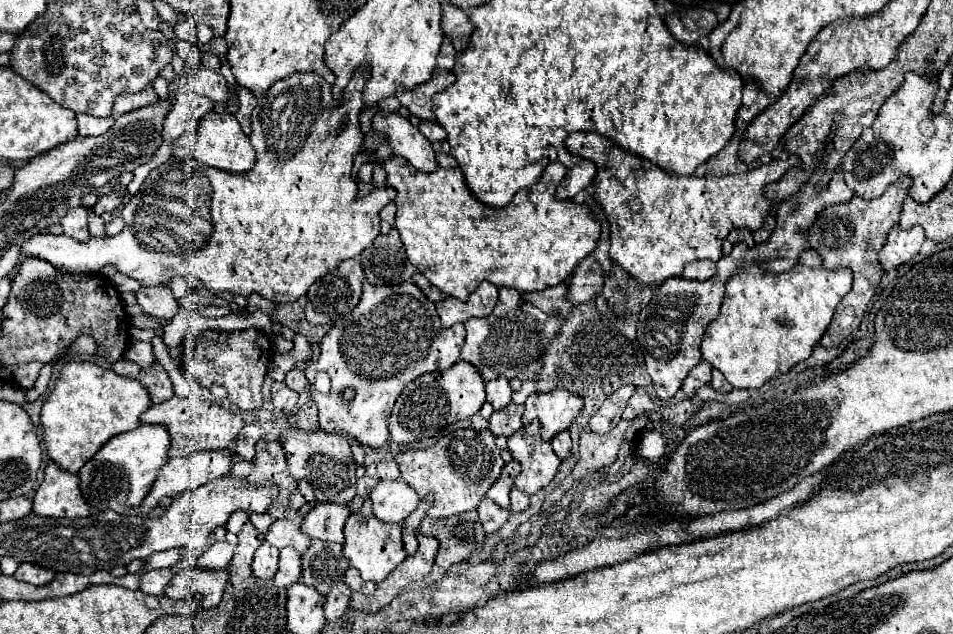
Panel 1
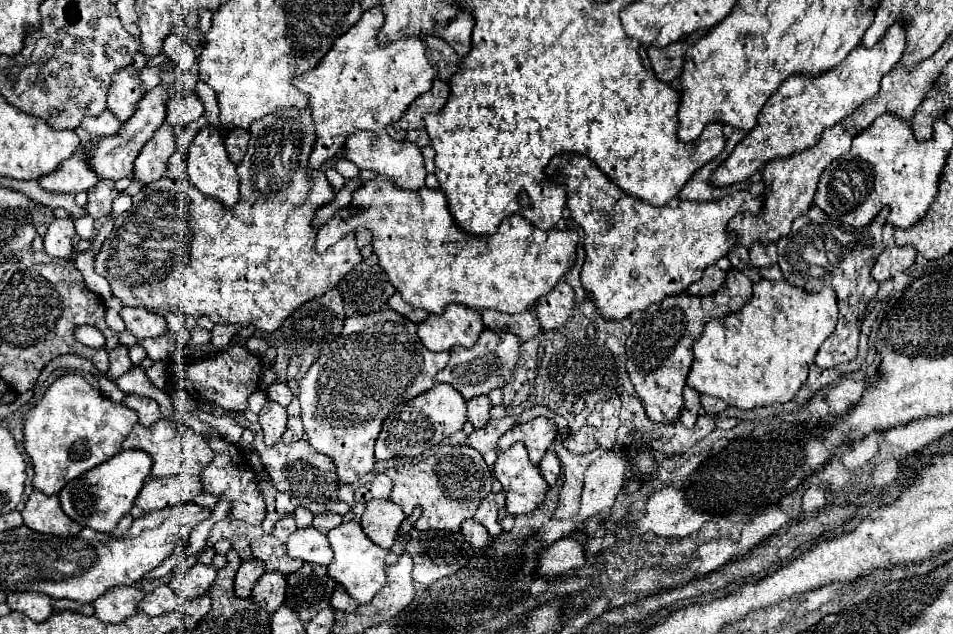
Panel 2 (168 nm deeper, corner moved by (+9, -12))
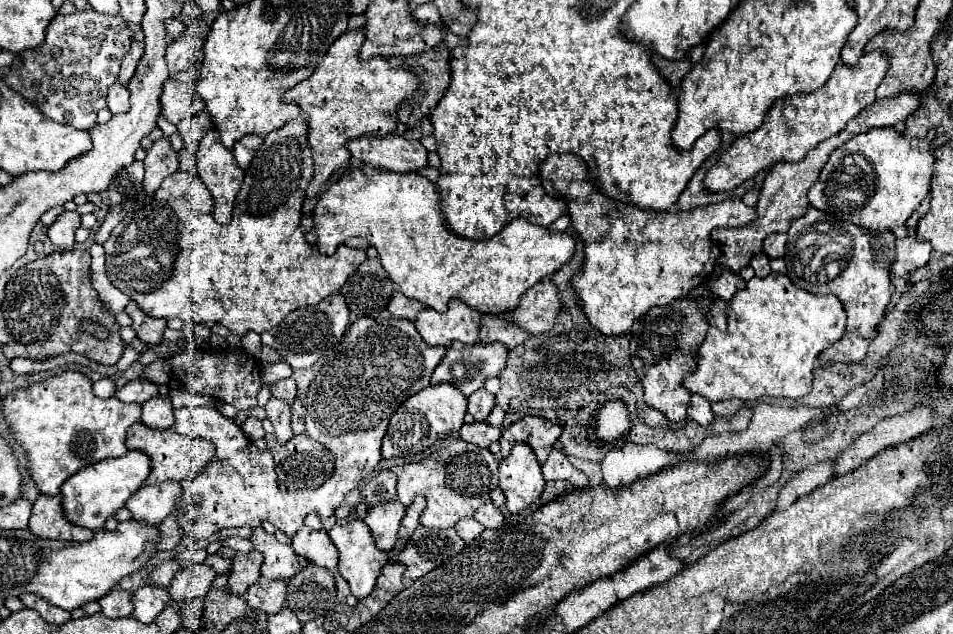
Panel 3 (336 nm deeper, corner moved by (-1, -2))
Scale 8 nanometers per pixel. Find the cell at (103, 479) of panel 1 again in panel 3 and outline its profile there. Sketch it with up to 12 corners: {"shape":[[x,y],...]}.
{"shape":[[138,450],[76,472],[64,518],[104,528],[150,474]]}

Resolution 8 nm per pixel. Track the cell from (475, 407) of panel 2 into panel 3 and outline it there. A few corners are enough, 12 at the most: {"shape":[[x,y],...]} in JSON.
{"shape":[[484,388],[468,396],[468,412],[482,422],[494,408],[494,396]]}

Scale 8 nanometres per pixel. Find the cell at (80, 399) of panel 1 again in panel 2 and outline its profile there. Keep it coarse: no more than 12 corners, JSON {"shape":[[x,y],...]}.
{"shape":[[82,376],[24,416],[34,488],[58,494],[136,422]]}

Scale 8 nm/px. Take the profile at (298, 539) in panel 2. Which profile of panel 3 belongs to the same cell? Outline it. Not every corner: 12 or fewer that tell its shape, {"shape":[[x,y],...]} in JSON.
{"shape":[[302,526],[292,538],[296,554],[334,572],[336,546],[326,530]]}

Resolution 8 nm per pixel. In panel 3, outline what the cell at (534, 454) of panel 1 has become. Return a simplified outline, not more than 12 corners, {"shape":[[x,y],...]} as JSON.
{"shape":[[516,444],[500,464],[506,508],[534,504],[544,478],[528,444]]}

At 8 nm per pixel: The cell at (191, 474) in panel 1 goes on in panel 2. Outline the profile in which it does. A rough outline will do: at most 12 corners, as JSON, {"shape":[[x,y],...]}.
{"shape":[[200,476],[152,478],[134,504],[144,512],[192,502]]}

